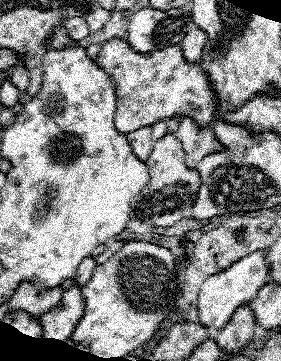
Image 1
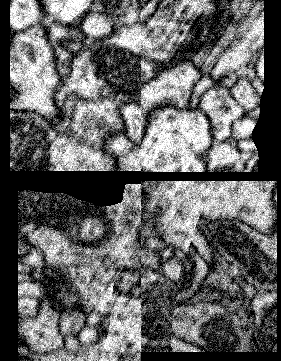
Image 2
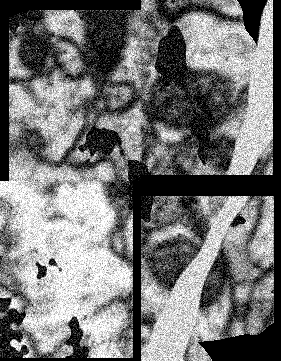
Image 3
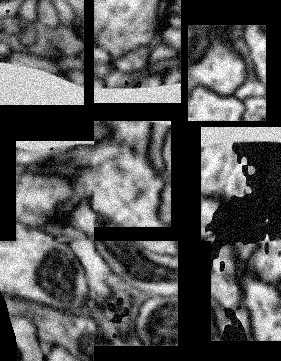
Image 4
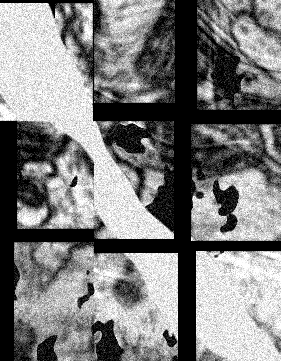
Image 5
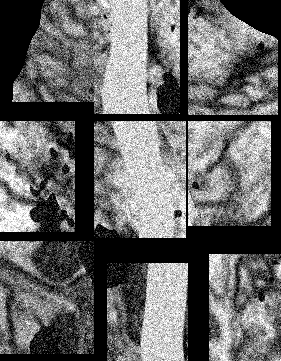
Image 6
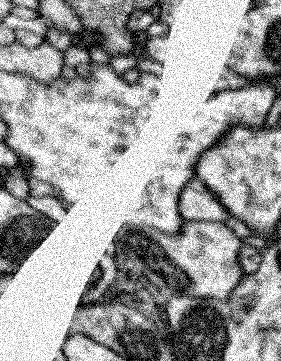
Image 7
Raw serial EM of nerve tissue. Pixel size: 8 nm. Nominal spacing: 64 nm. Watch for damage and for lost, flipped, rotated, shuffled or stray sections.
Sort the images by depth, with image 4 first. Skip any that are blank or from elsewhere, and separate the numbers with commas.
4, 6, 2, 7, 3, 5, 1

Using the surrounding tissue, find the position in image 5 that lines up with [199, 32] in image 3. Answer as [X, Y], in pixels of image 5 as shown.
[111, 0]

